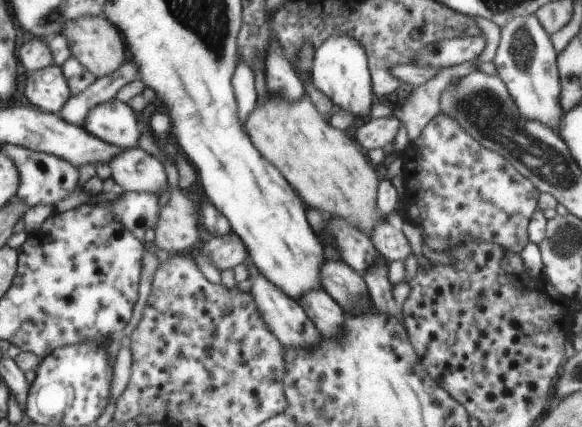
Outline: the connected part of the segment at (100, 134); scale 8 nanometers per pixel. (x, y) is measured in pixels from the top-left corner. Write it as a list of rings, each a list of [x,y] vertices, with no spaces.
[[[119,99],[108,100],[96,106],[86,122],[86,130],[104,142],[119,146],[120,149],[138,147],[138,118],[128,104]]]

